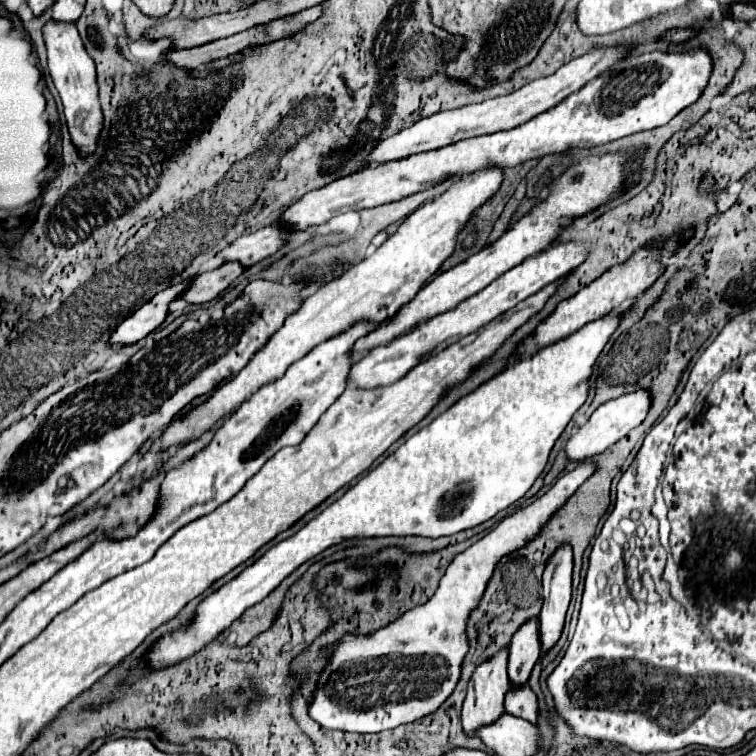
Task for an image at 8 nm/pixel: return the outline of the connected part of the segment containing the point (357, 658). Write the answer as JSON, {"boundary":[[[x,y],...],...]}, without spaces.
{"boundary":[[[592,461],[580,463],[576,469],[564,473],[546,495],[538,497],[532,505],[518,509],[478,543],[456,555],[428,603],[410,609],[372,635],[346,635],[322,673],[322,681],[316,687],[308,709],[310,717],[326,729],[380,733],[414,723],[438,711],[438,707],[454,693],[460,679],[462,661],[470,649],[466,635],[468,617],[472,609],[478,607],[496,565],[502,557],[532,543],[550,517],[566,505],[570,495],[574,495],[596,469],[598,465]]]}

